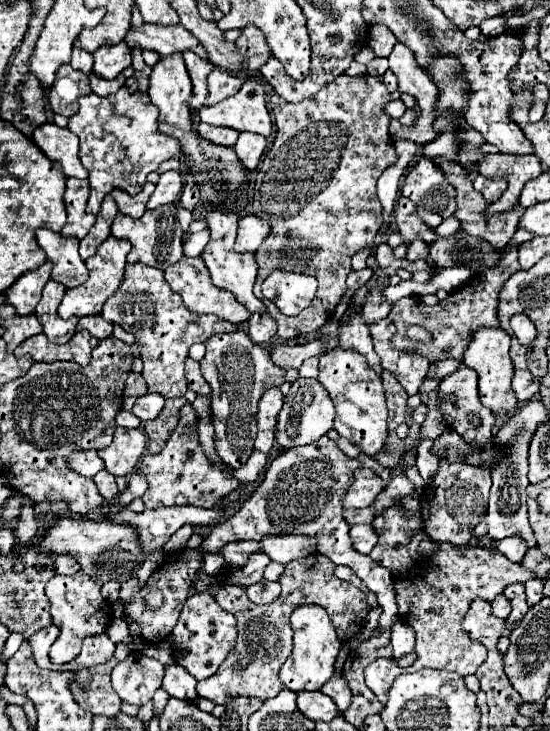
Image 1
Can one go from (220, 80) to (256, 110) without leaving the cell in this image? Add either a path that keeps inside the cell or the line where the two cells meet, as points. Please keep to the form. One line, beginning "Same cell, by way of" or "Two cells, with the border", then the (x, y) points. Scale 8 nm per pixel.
Two cells, with the border (205, 106), (214, 106), (216, 103), (236, 95), (245, 83), (245, 79)

